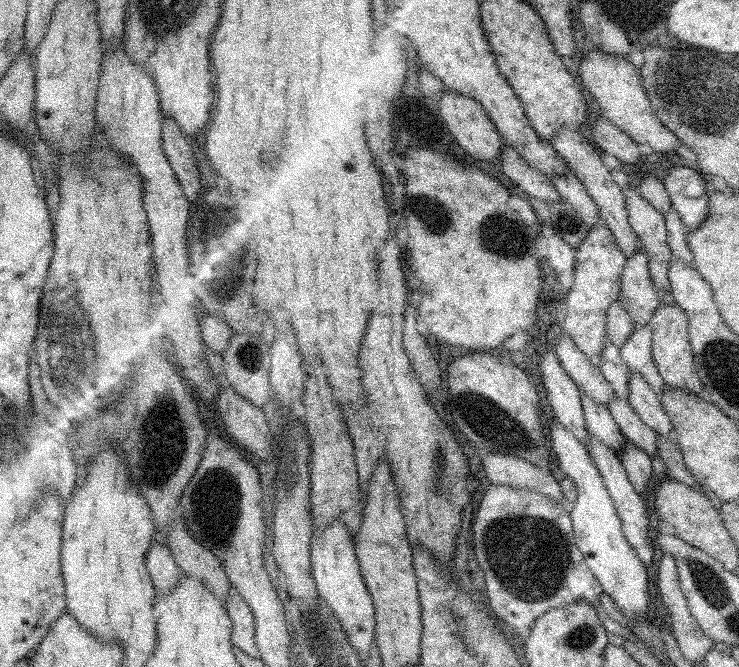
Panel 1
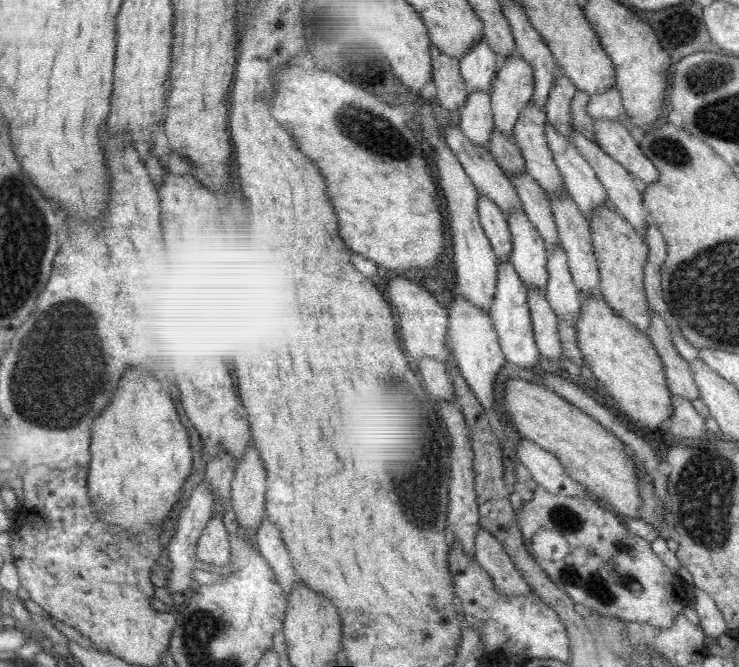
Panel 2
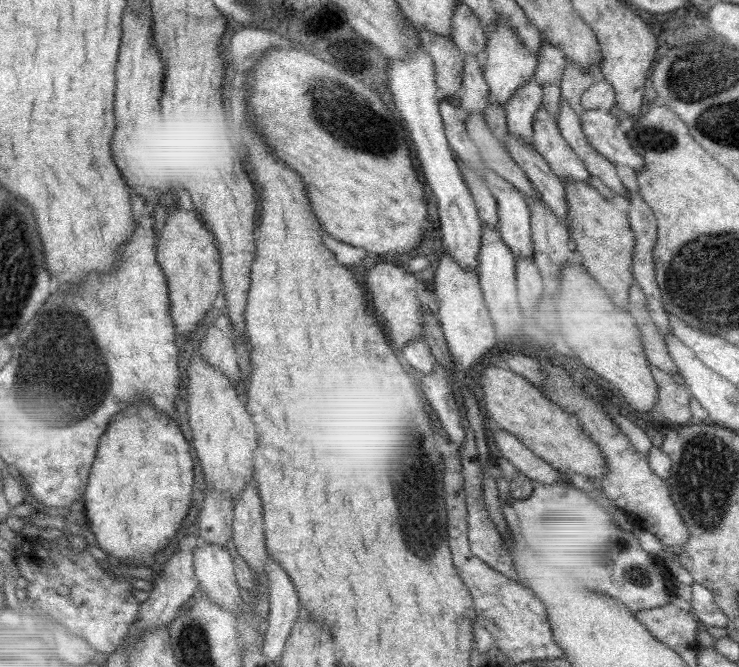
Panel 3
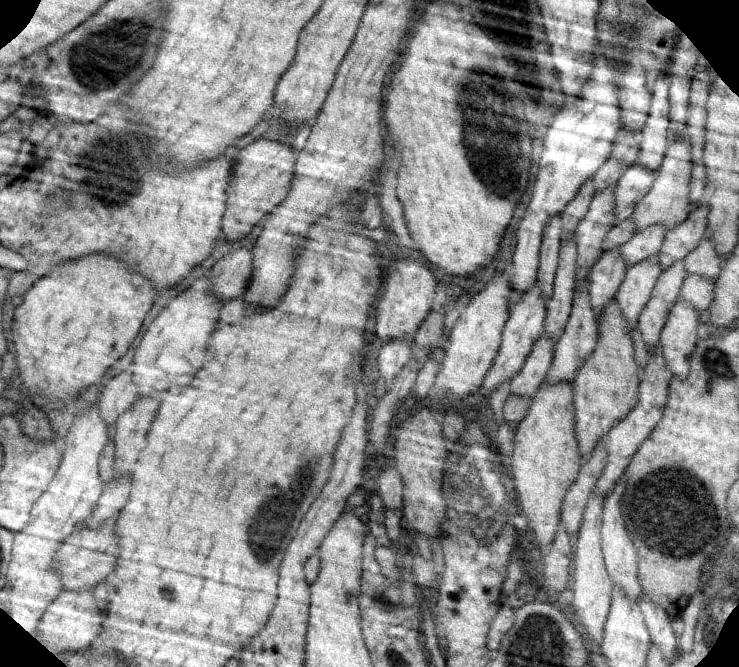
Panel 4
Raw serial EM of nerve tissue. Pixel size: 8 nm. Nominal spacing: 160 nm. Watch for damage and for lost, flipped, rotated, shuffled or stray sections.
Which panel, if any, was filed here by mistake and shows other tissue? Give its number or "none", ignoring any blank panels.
none

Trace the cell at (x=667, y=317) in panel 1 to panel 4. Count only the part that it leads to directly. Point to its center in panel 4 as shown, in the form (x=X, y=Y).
(x=605, y=386)

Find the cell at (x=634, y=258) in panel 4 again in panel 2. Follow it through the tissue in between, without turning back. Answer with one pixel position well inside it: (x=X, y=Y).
(x=529, y=134)

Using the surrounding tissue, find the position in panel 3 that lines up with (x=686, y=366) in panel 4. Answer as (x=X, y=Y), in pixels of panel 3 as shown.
(x=629, y=149)

